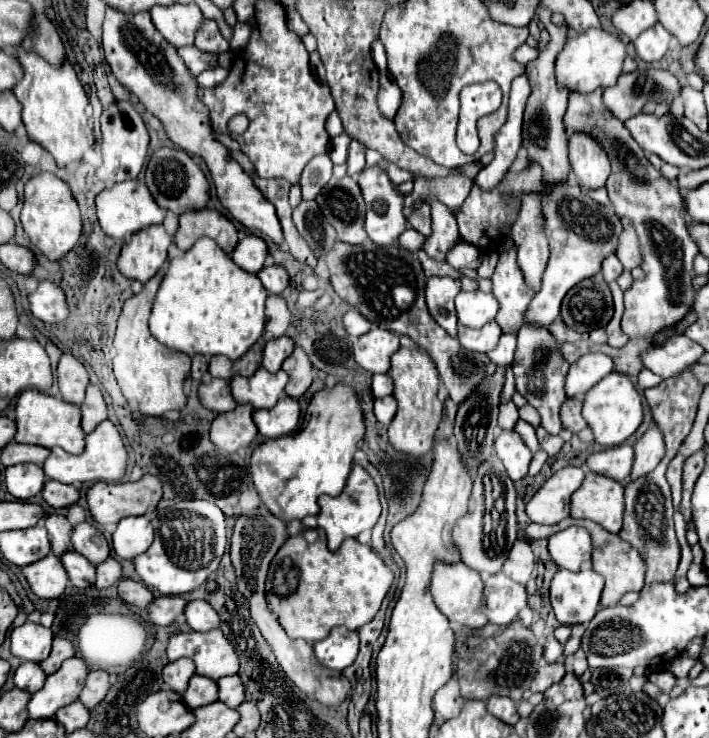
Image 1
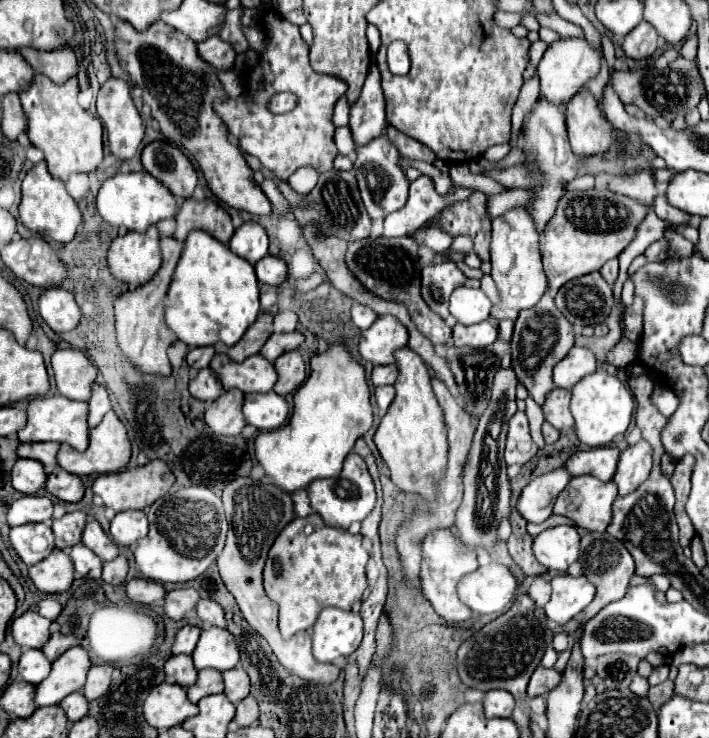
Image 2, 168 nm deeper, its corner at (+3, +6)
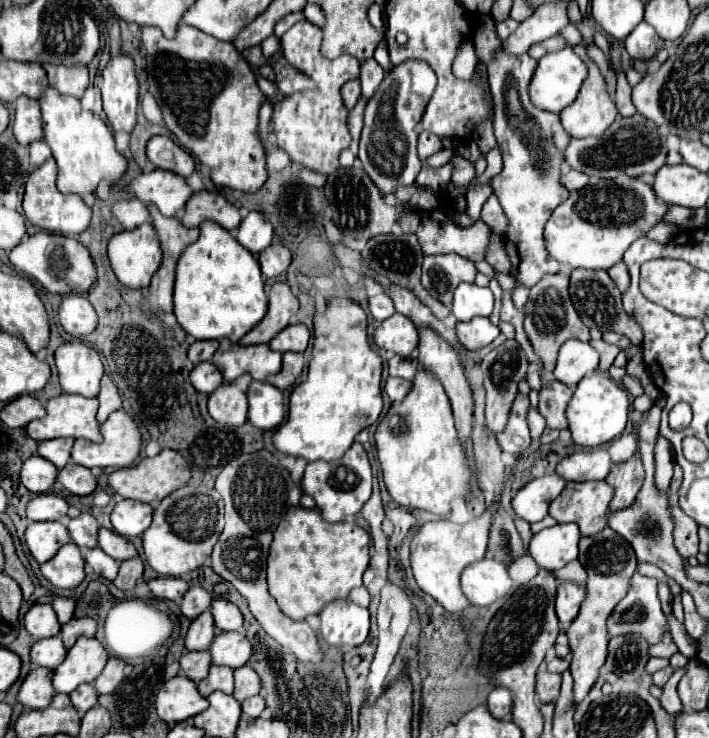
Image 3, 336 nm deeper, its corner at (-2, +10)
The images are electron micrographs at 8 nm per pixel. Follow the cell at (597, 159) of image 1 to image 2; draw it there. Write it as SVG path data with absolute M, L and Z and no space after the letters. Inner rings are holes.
M582 88L566 106L566 128L572 150L578 156L606 152L614 138L614 126L600 112L596 98Z

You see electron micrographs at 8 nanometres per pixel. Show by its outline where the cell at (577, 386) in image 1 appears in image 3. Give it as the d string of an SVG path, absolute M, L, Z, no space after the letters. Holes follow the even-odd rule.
M567 340L559 350L555 378L573 388L585 374L597 370L597 364L599 354L591 344L581 340Z

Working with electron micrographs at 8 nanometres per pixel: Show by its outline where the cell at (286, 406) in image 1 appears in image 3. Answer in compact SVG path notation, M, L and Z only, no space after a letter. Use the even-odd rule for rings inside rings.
M253 380L247 398L249 398L249 422L253 422L255 428L275 430L283 424L287 406L283 392L279 388L273 388L267 382Z

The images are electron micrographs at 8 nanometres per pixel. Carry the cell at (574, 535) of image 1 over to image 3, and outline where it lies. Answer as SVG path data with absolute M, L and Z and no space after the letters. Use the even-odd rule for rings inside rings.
M555 524L531 538L529 554L543 570L557 570L579 556L577 524Z

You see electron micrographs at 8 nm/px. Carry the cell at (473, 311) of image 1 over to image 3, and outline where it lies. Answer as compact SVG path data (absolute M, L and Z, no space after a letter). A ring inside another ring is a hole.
M459 284L453 296L453 314L457 320L467 322L475 316L491 316L493 294L489 288L479 288L475 284Z

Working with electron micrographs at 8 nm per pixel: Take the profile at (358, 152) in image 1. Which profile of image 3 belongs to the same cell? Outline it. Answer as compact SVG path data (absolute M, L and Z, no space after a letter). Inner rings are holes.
M369 58L361 64L361 78L359 78L361 80L361 96L367 102L373 98L373 92L377 92L375 88L381 84L383 78L385 78L385 72L373 58Z

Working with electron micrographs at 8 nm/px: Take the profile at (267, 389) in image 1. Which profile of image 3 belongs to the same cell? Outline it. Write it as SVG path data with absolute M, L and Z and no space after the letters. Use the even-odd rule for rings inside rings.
M221 340L211 362L219 368L225 382L233 382L243 374L251 374L253 380L267 382L269 376L281 370L281 354L273 352L269 344L239 346L229 340Z

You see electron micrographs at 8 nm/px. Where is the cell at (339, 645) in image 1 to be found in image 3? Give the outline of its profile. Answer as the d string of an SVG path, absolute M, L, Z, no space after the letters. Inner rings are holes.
M349 600L329 602L319 618L321 636L329 646L359 646L369 634L369 610Z

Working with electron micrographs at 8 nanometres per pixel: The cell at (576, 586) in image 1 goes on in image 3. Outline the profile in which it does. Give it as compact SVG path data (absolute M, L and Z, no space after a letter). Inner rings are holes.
M573 582L559 584L557 598L555 598L555 610L557 610L557 618L561 624L571 624L575 620L585 596L587 596L587 590L581 584L573 584Z

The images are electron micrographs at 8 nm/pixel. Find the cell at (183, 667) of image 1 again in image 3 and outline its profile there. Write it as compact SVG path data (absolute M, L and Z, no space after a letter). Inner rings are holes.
M185 652L179 664L181 664L181 674L191 678L193 682L201 682L209 672L211 656L209 652Z

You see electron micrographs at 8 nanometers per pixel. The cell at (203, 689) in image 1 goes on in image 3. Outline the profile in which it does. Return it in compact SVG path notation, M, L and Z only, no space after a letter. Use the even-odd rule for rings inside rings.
M211 666L209 676L205 680L199 682L199 694L201 696L209 696L215 690L221 690L225 694L233 692L233 668L227 666Z

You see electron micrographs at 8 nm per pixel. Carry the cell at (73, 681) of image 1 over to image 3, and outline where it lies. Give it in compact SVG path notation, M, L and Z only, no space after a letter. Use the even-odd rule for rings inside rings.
M79 638L67 652L63 664L55 668L53 688L61 694L71 694L79 684L91 684L107 664L107 652L95 638Z

